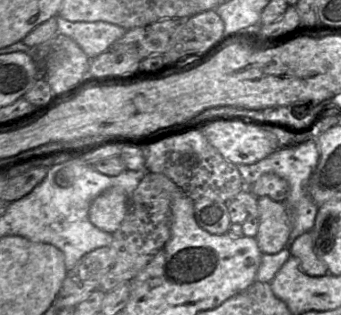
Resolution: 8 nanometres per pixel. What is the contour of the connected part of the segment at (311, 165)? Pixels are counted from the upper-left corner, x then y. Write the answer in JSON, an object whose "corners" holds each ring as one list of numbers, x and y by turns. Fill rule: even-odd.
{"corners":[[308,139,300,144,280,147,268,157,250,165,237,165,245,183,245,187,253,184,260,176,266,173,274,173,285,179,289,185,289,195,286,205,292,214,292,230,288,246,300,235,313,229,318,212,318,206,313,202,308,193,309,180,319,162,319,148,315,139]]}

